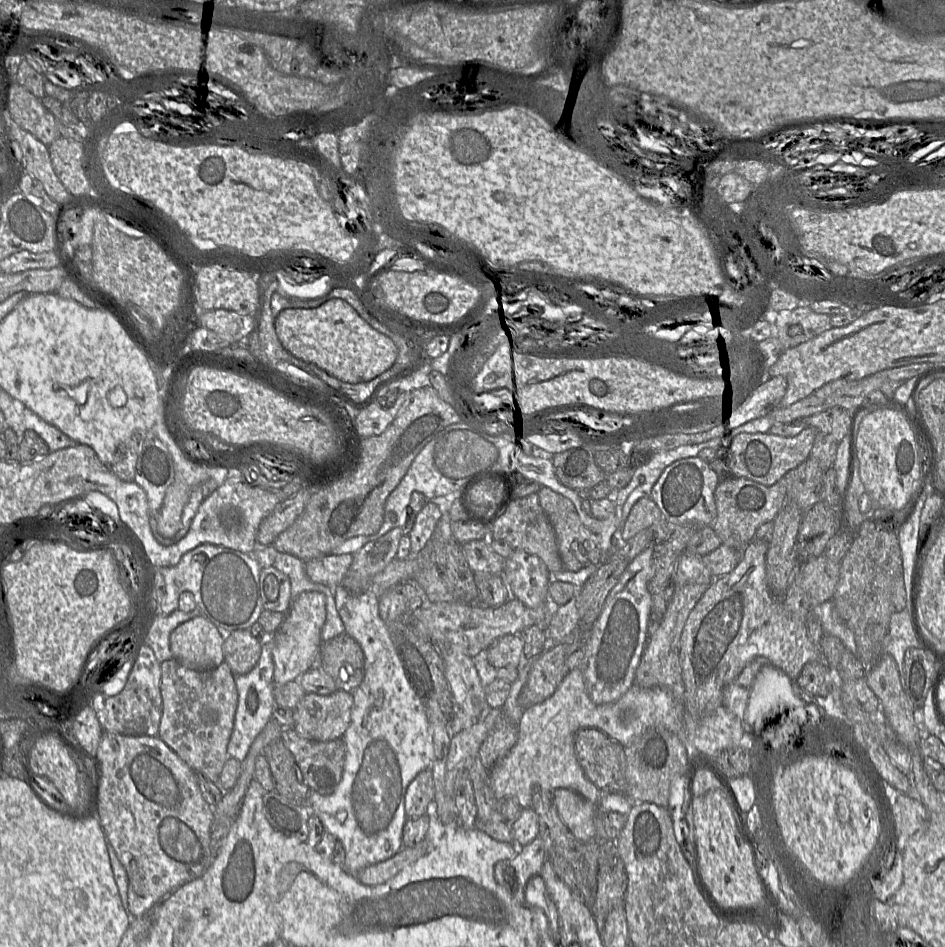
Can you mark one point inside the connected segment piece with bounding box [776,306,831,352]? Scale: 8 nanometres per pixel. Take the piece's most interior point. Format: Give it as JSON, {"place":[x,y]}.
{"place":[803,315]}

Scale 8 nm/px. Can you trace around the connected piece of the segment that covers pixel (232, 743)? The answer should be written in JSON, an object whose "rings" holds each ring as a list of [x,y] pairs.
{"rings":[[[274,635],[267,636],[262,642],[262,652],[257,665],[249,673],[244,675],[234,675],[234,680],[238,690],[238,707],[234,719],[234,728],[227,746],[229,757],[243,762],[256,737],[266,727],[272,718],[272,713],[276,707],[274,691],[274,662],[272,651],[274,648]]]}

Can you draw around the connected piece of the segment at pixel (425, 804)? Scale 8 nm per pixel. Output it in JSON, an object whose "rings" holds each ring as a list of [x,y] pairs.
{"rings":[[[430,769],[420,772],[409,784],[405,793],[407,819],[426,814],[434,799],[434,782]]]}

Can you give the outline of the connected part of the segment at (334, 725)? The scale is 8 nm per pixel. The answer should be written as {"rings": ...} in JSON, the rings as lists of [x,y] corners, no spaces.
{"rings":[[[352,693],[306,694],[294,709],[294,730],[312,741],[341,739],[351,719]]]}

